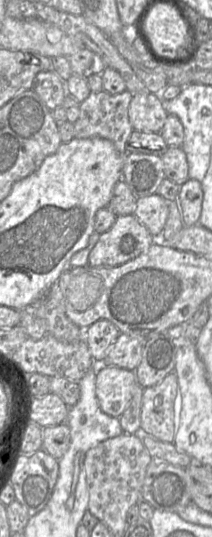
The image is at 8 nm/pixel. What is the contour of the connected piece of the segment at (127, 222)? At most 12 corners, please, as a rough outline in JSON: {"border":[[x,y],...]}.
{"border":[[134,214],[100,234],[88,265],[113,267],[156,239]]}

